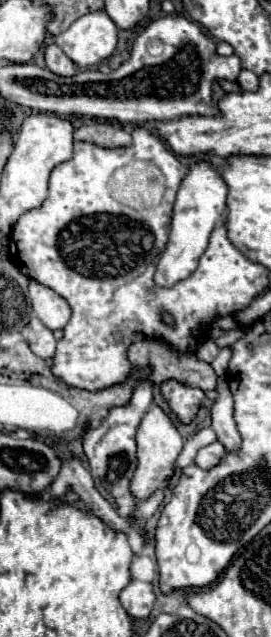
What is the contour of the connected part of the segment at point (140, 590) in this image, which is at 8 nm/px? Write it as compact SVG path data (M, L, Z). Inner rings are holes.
M131 580L131 584L121 592L121 604L133 618L147 618L155 604L153 586L149 582Z

